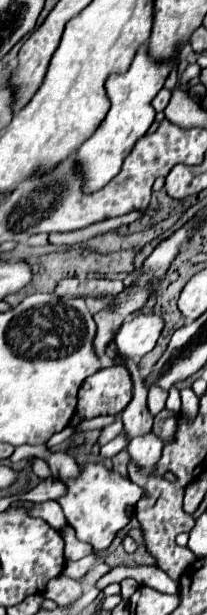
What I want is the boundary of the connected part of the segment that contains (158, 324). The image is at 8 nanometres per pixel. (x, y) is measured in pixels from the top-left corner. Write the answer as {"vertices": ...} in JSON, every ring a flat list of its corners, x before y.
{"vertices":[[138,313,126,319,116,335,120,357,144,357,150,353,164,329,164,319,154,313]]}

